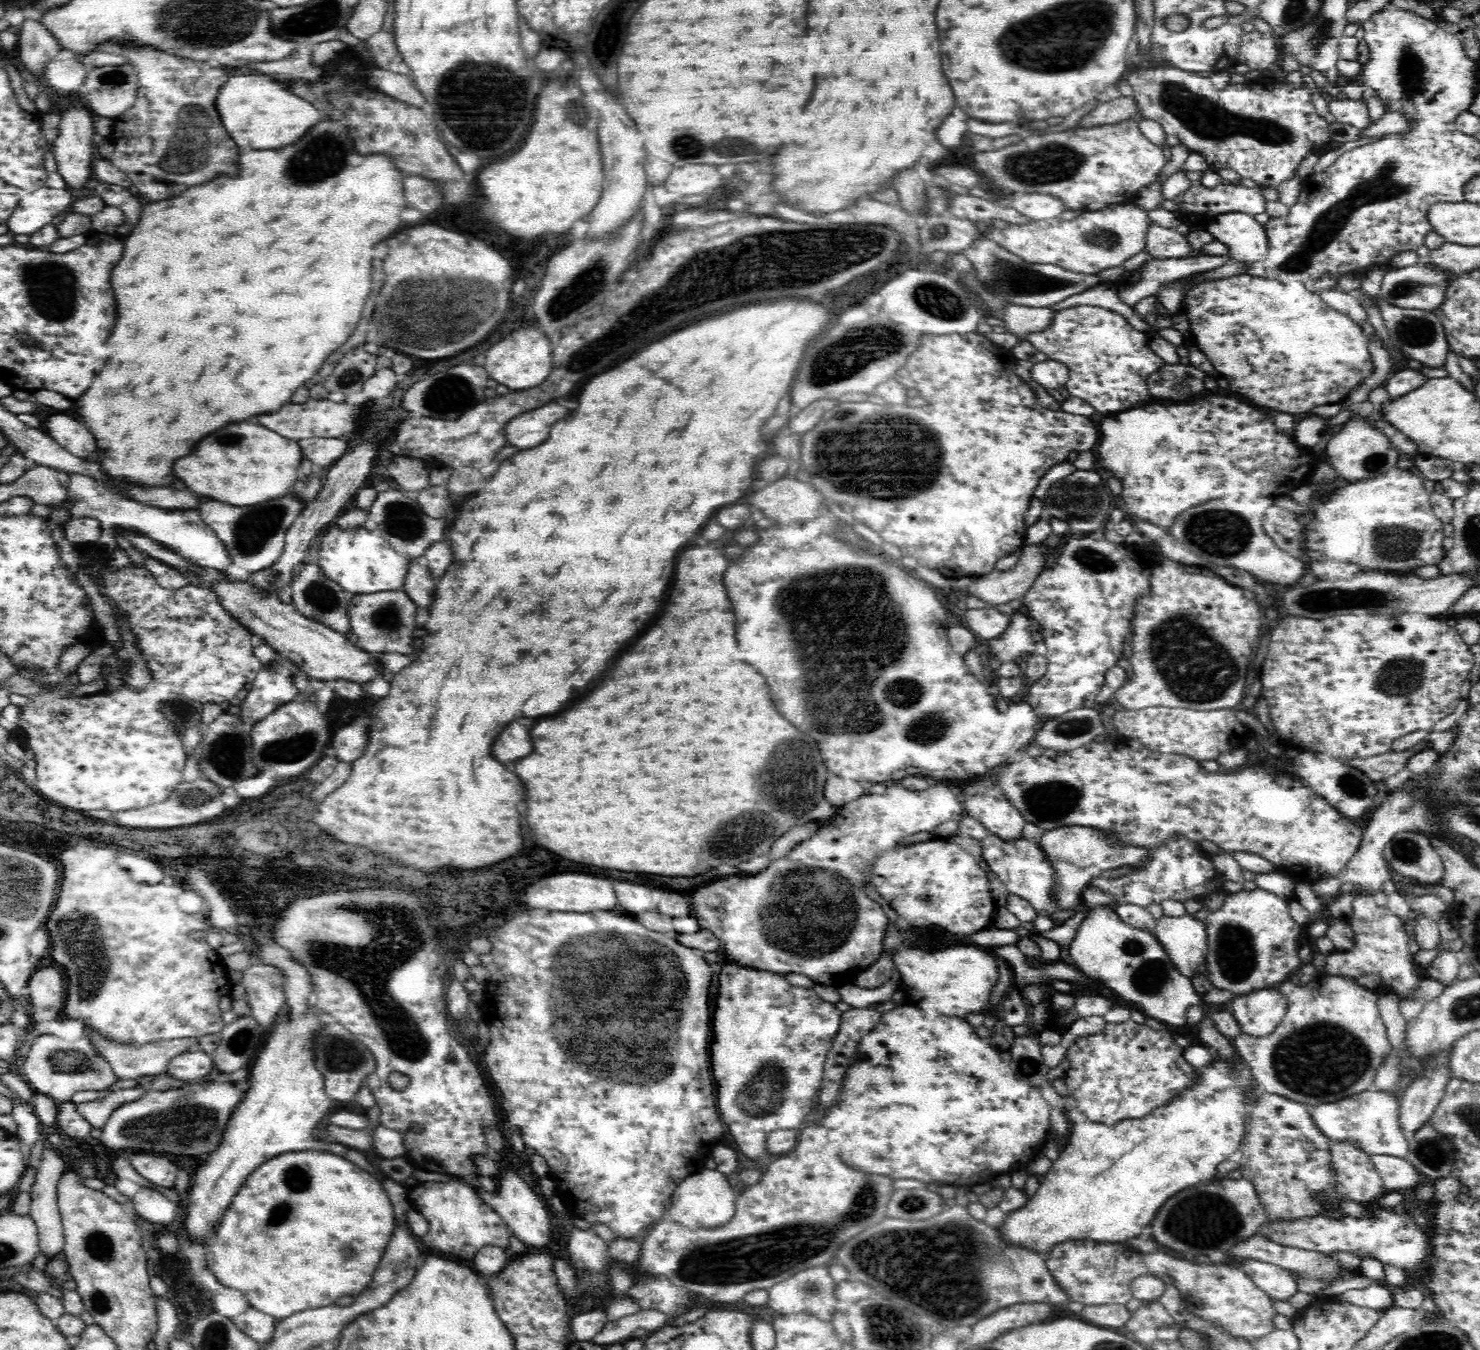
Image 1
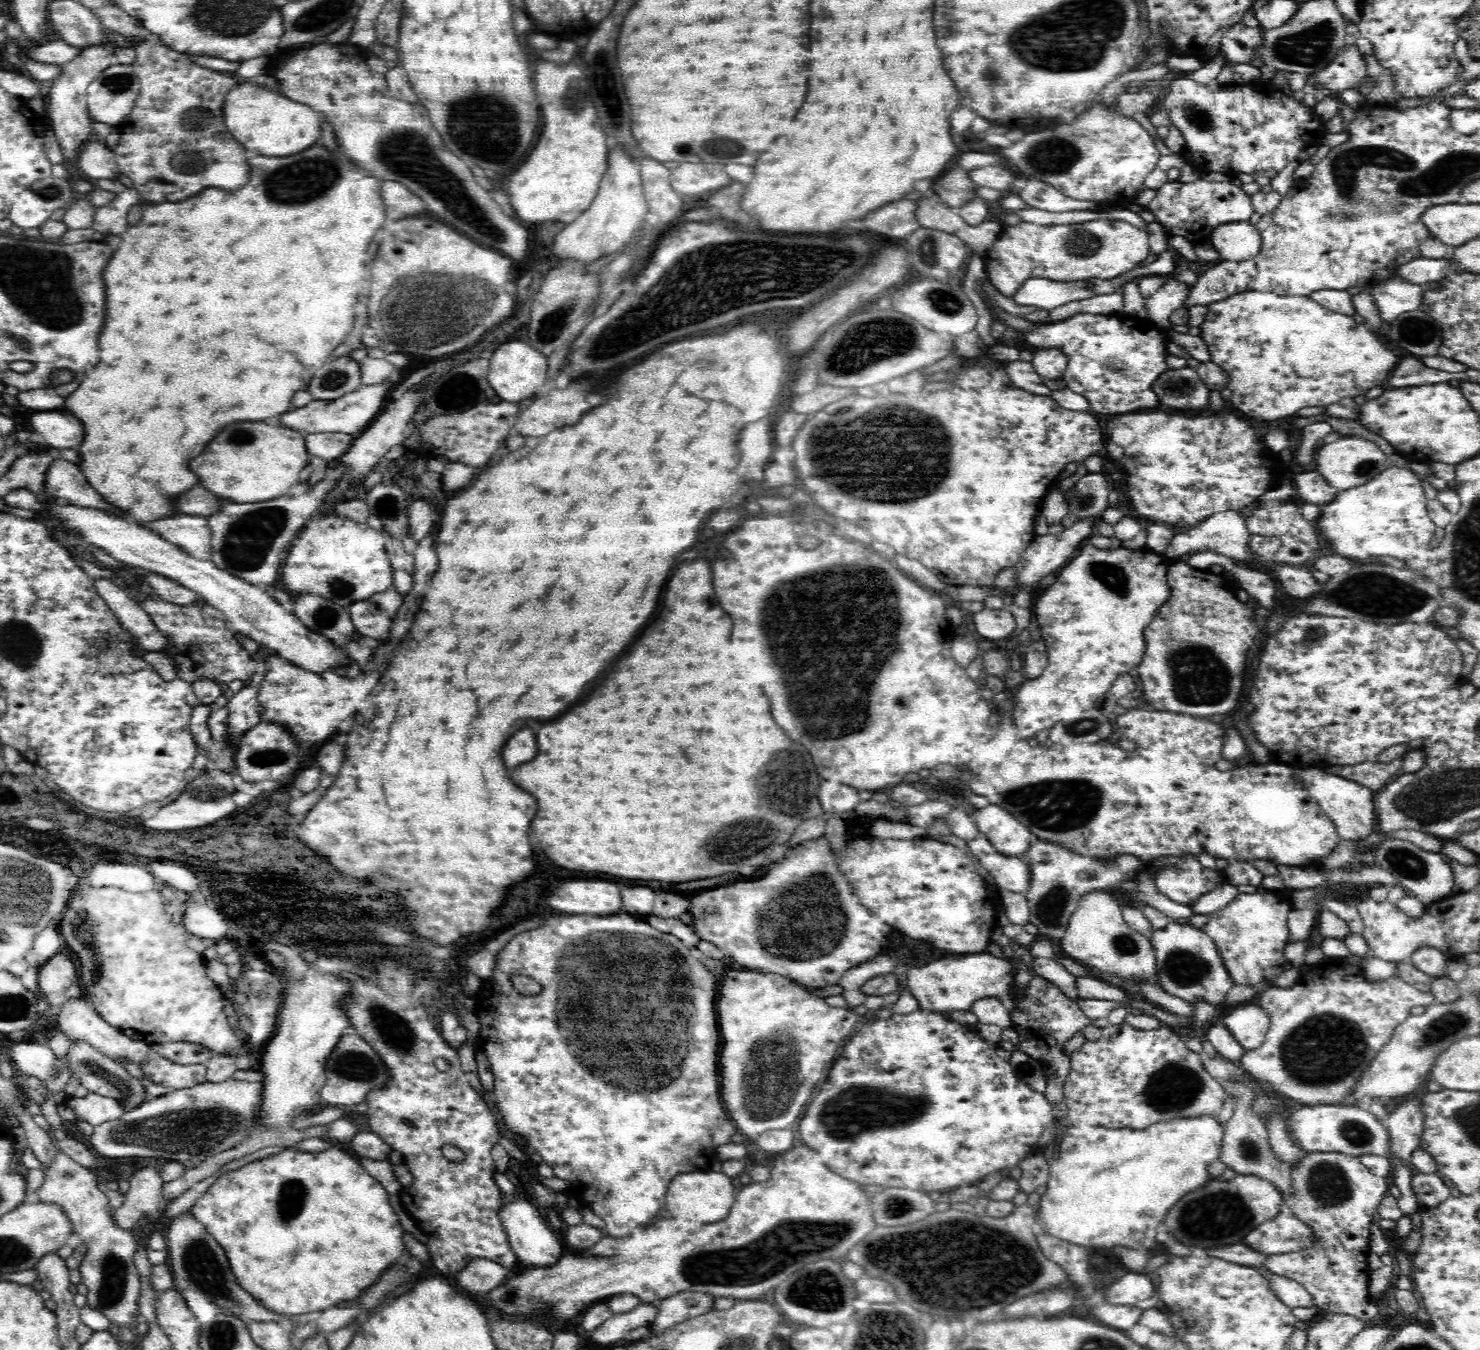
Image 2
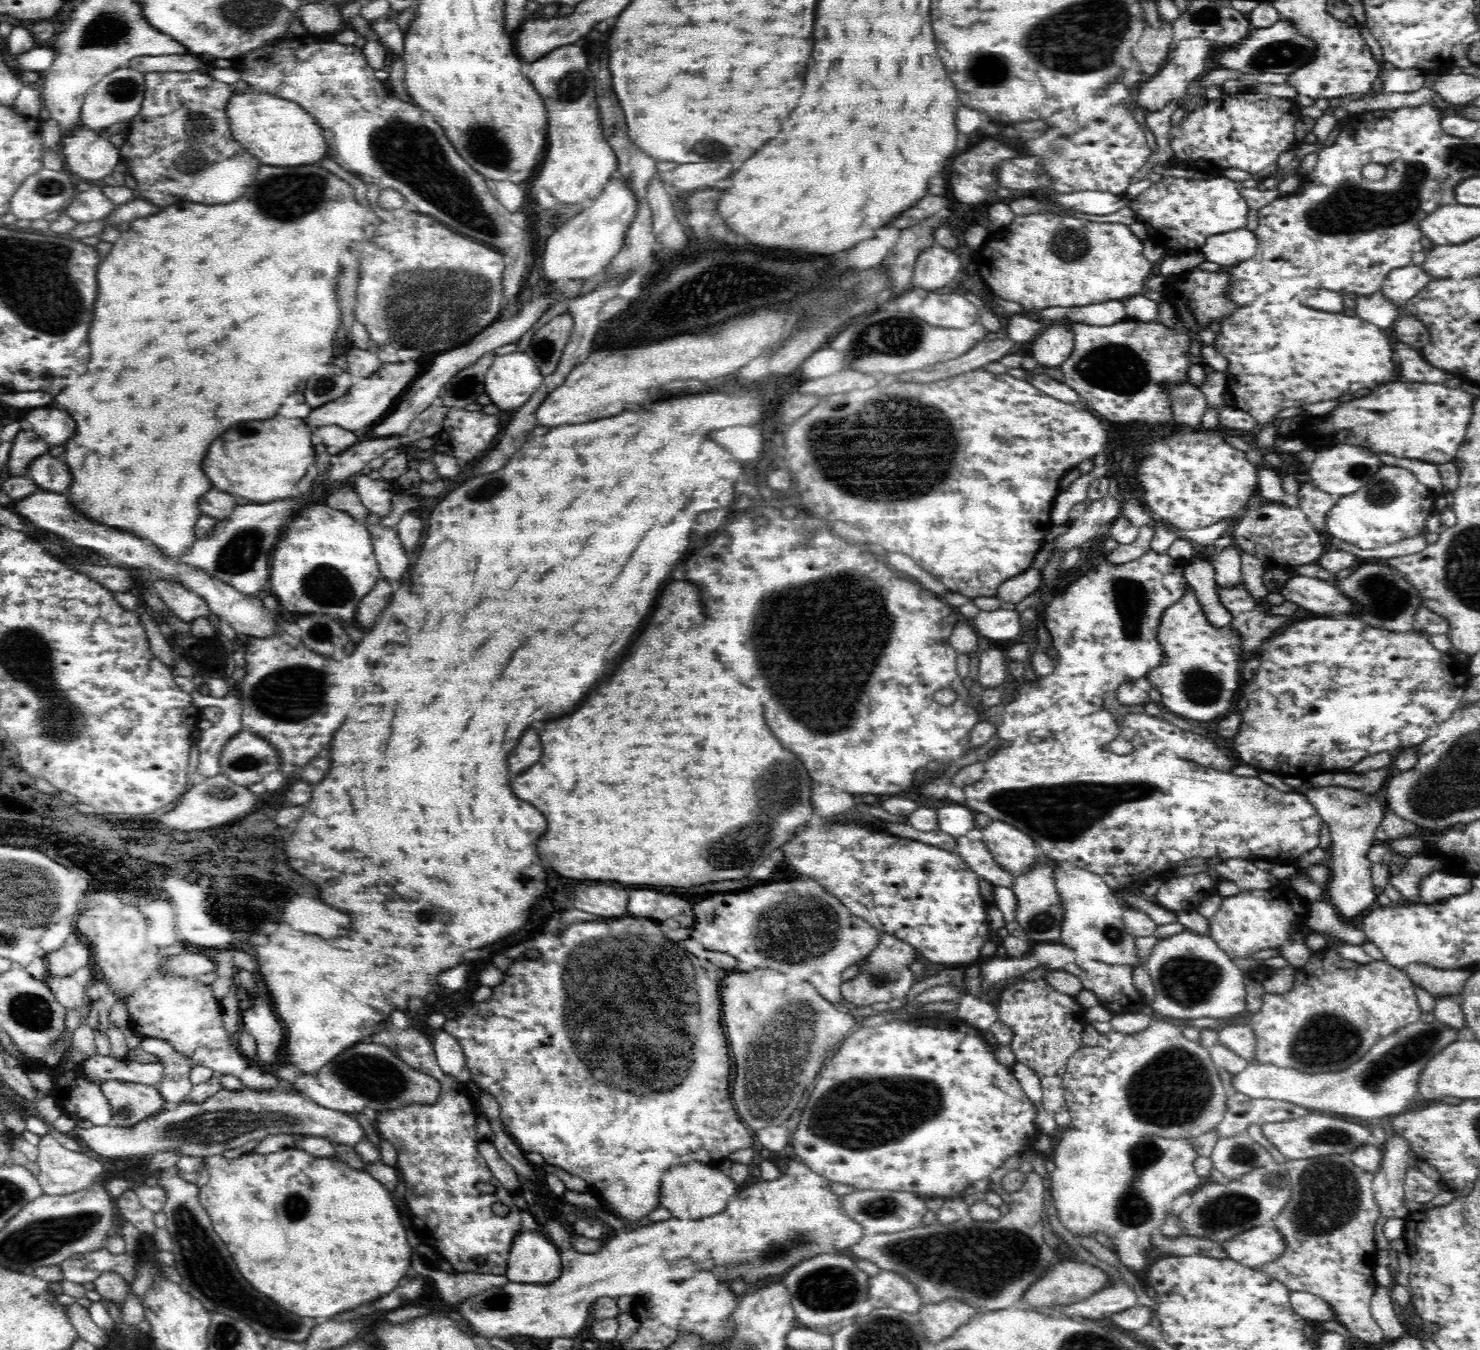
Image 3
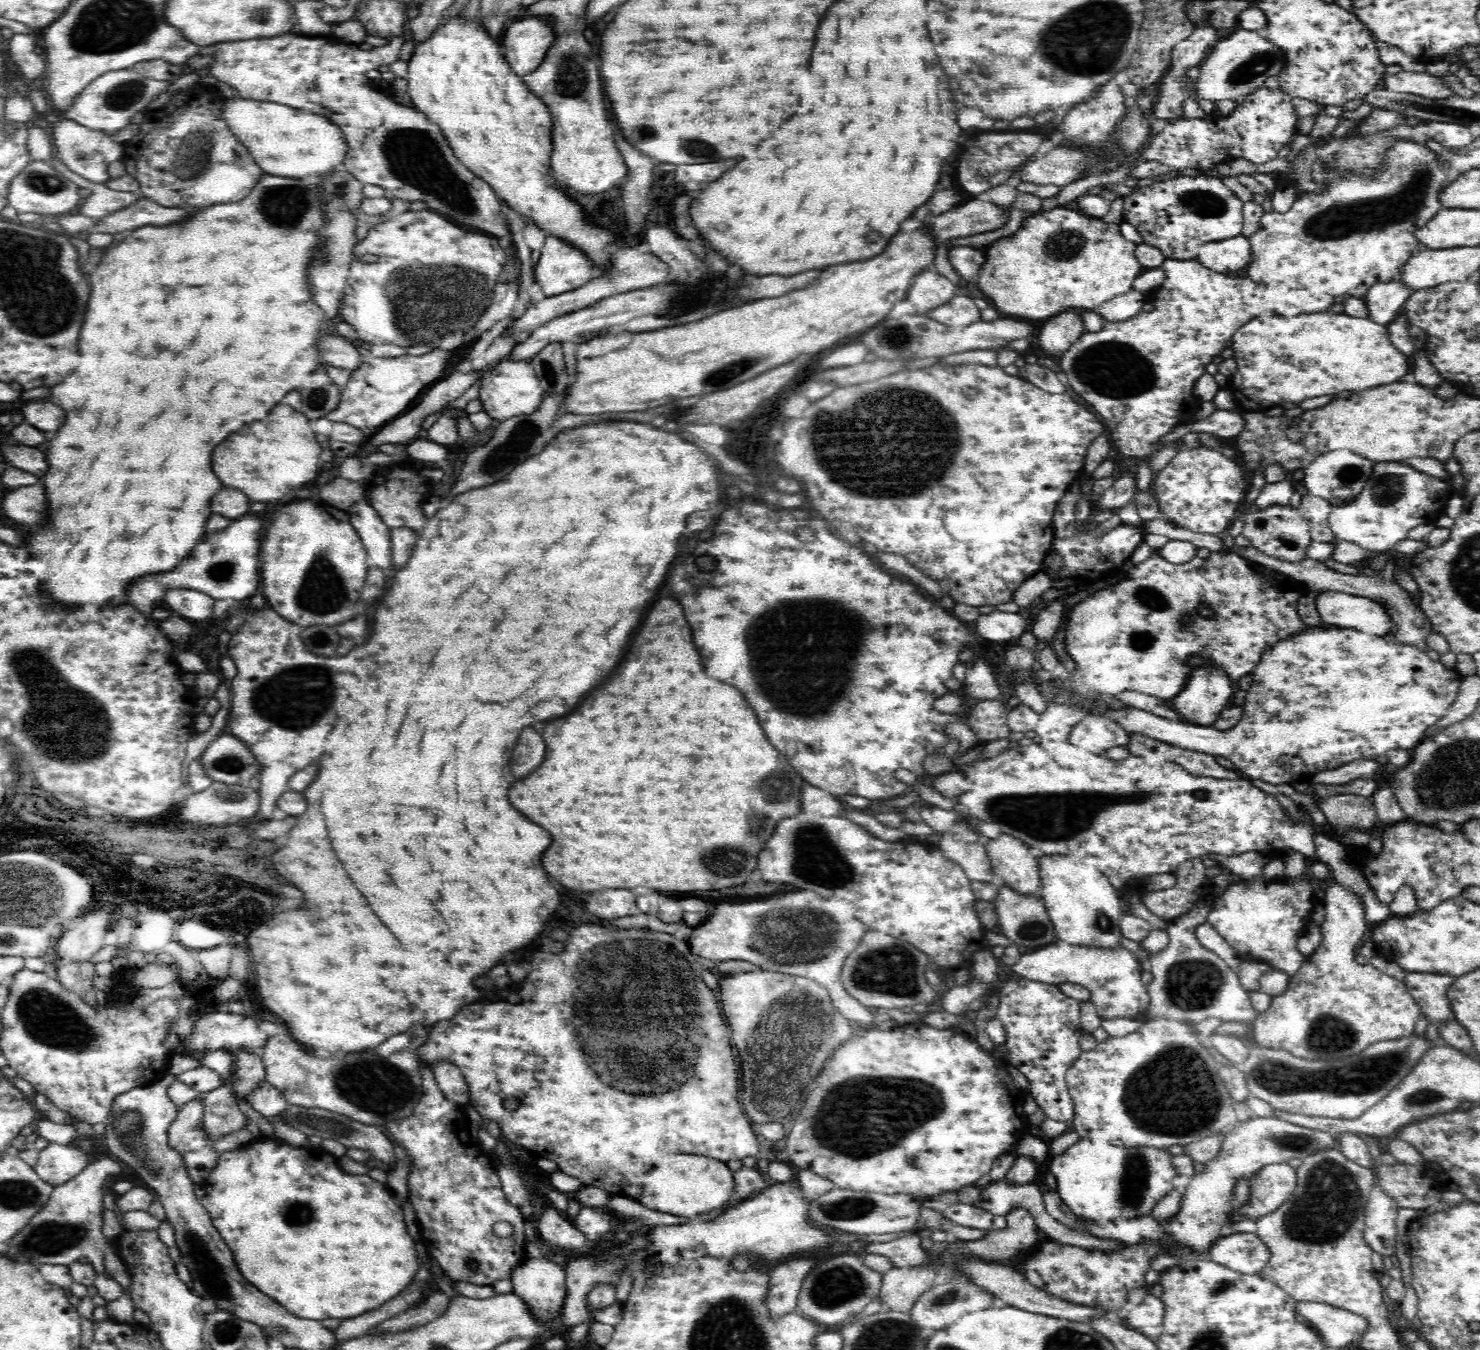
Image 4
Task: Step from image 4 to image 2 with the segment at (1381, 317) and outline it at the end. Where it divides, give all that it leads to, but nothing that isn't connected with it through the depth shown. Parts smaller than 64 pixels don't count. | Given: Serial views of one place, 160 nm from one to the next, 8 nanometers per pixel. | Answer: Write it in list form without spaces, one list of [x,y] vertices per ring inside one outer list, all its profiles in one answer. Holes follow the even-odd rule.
[[[1418,257],[1413,258],[1410,262],[1406,262],[1406,264],[1402,264],[1400,268],[1398,268],[1398,275],[1404,279],[1404,281],[1408,281],[1410,283],[1414,283],[1416,285],[1426,286],[1428,282],[1438,282],[1446,274],[1449,274],[1450,271],[1456,271],[1454,268],[1454,263],[1450,261],[1450,259],[1446,258],[1426,258],[1426,257]]]

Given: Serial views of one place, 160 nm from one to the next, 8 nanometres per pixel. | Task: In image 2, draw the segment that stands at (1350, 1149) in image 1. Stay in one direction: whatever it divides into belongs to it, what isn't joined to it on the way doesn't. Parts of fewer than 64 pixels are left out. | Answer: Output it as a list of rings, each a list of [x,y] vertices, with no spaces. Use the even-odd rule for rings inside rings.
[[[1311,1152],[1302,1160],[1294,1162],[1291,1168],[1292,1188],[1285,1201],[1284,1209],[1310,1225],[1316,1242],[1314,1246],[1296,1253],[1270,1256],[1265,1264],[1260,1264],[1259,1268],[1300,1283],[1312,1295],[1313,1304],[1321,1312],[1344,1313],[1370,1324],[1370,1320],[1378,1318],[1380,1307],[1372,1302],[1373,1295],[1369,1291],[1371,1270],[1368,1267],[1368,1256],[1371,1252],[1368,1238],[1370,1238],[1370,1226],[1374,1222],[1374,1214],[1380,1202],[1389,1195],[1390,1184],[1386,1178],[1373,1175],[1372,1171],[1362,1164],[1360,1157],[1339,1152]]]

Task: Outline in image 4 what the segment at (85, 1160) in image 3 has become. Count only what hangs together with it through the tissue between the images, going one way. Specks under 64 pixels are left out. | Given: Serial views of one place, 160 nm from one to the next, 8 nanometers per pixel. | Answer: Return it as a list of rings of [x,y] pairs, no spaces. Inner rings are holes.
[[[49,1142],[46,1148],[40,1150],[35,1171],[44,1182],[58,1186],[72,1180],[88,1164],[88,1156],[82,1150]]]

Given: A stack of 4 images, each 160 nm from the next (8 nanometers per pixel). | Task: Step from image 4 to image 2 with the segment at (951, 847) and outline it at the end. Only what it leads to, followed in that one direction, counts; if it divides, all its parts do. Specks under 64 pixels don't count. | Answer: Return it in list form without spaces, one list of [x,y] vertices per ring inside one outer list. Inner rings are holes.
[[[978,835],[972,840],[968,840],[965,844],[974,857],[980,861],[982,868],[986,869],[997,882],[998,890],[1008,890],[1017,894],[1026,895],[1031,888],[1031,869],[1028,862],[1025,862],[1023,858],[1018,856],[1010,856],[999,853],[990,839],[986,835]]]

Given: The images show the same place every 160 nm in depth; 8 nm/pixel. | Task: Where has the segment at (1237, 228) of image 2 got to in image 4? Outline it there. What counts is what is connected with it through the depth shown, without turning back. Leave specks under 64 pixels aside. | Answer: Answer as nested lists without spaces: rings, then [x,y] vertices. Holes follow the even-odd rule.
[[[1242,234],[1197,246],[1193,257],[1206,268],[1227,273],[1247,267],[1252,262],[1252,249],[1248,237]]]

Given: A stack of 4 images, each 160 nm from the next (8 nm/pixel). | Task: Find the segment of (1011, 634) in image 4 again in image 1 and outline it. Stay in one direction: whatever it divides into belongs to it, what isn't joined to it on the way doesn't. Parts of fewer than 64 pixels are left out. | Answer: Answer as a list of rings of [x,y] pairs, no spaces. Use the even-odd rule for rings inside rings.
[[[994,606],[964,612],[964,622],[968,622],[968,628],[988,640],[998,638],[1008,628],[1010,621],[1010,615],[998,611]]]

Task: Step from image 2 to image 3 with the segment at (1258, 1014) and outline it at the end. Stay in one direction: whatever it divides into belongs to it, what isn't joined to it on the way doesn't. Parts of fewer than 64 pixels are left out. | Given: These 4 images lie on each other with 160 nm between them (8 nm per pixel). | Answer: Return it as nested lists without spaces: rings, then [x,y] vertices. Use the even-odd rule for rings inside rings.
[[[1250,1023],[1230,1024],[1224,1026],[1217,1033],[1219,1034],[1217,1042],[1222,1043],[1226,1048],[1230,1048],[1230,1050],[1248,1062],[1254,1060],[1258,1039],[1256,1039],[1256,1033],[1254,1033]]]

